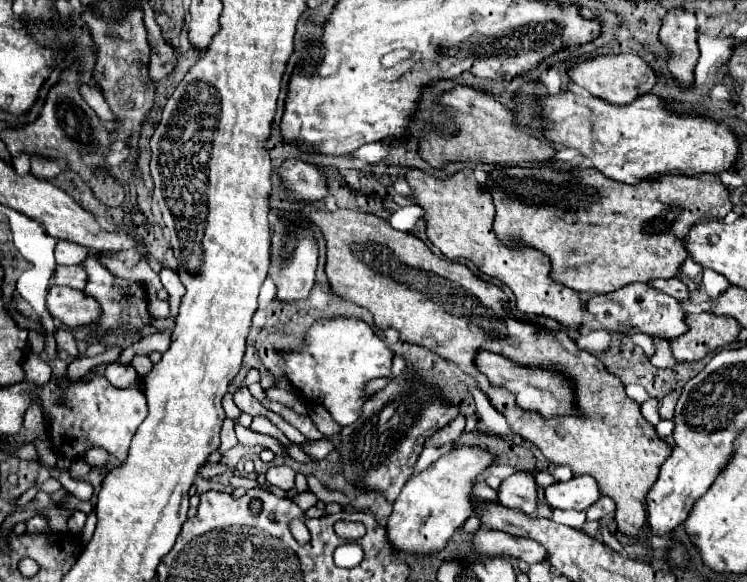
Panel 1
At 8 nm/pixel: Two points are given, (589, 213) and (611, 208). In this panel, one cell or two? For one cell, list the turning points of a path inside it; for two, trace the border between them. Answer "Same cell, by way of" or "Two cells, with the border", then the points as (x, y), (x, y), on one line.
Same cell, by way of (600, 214)

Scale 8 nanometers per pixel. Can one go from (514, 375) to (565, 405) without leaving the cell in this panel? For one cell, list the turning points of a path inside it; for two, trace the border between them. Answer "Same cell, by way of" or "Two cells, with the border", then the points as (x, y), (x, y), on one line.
Same cell, by way of (553, 383)

